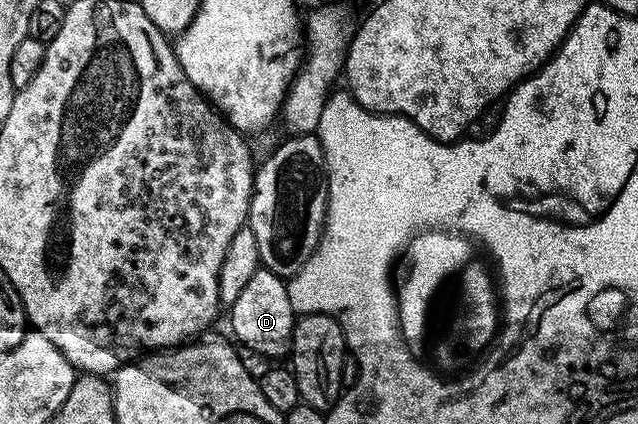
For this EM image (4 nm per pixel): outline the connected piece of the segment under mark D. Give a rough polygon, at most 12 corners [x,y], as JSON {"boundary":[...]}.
{"boundary":[[260,266],[229,305],[242,347],[290,353],[297,313],[284,277]]}

